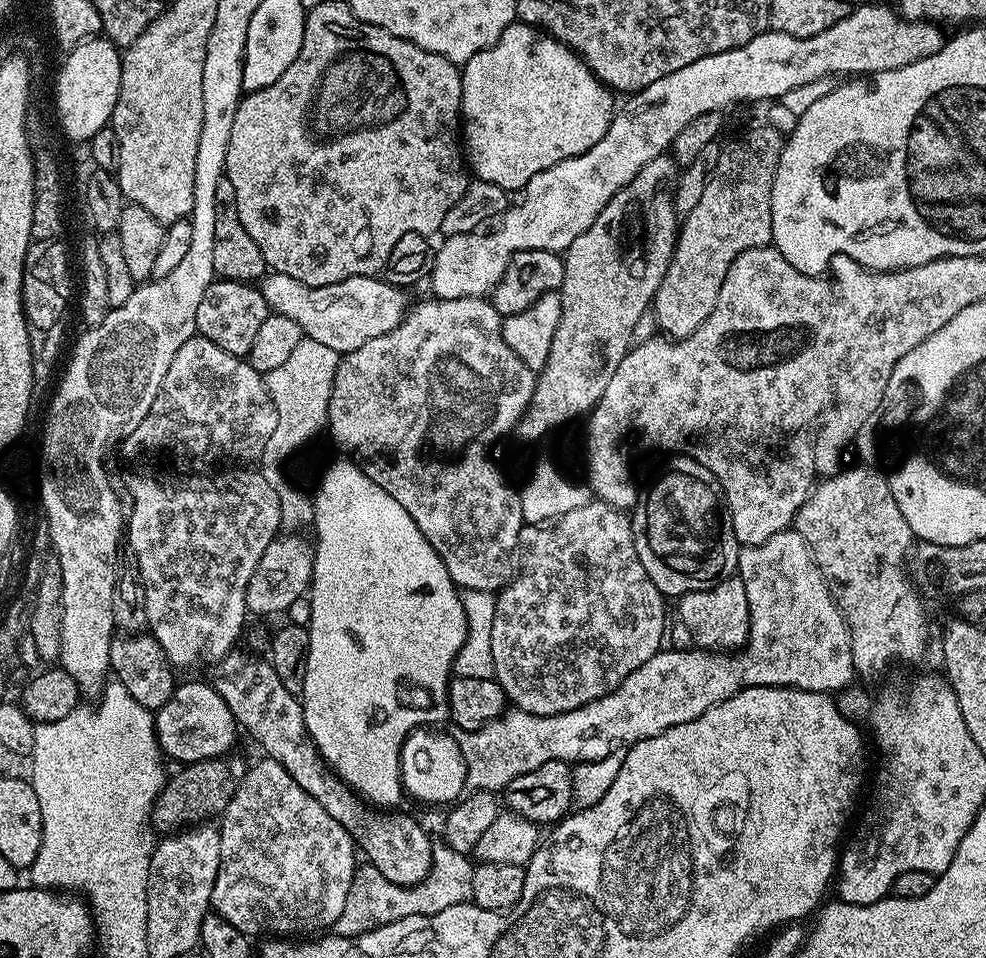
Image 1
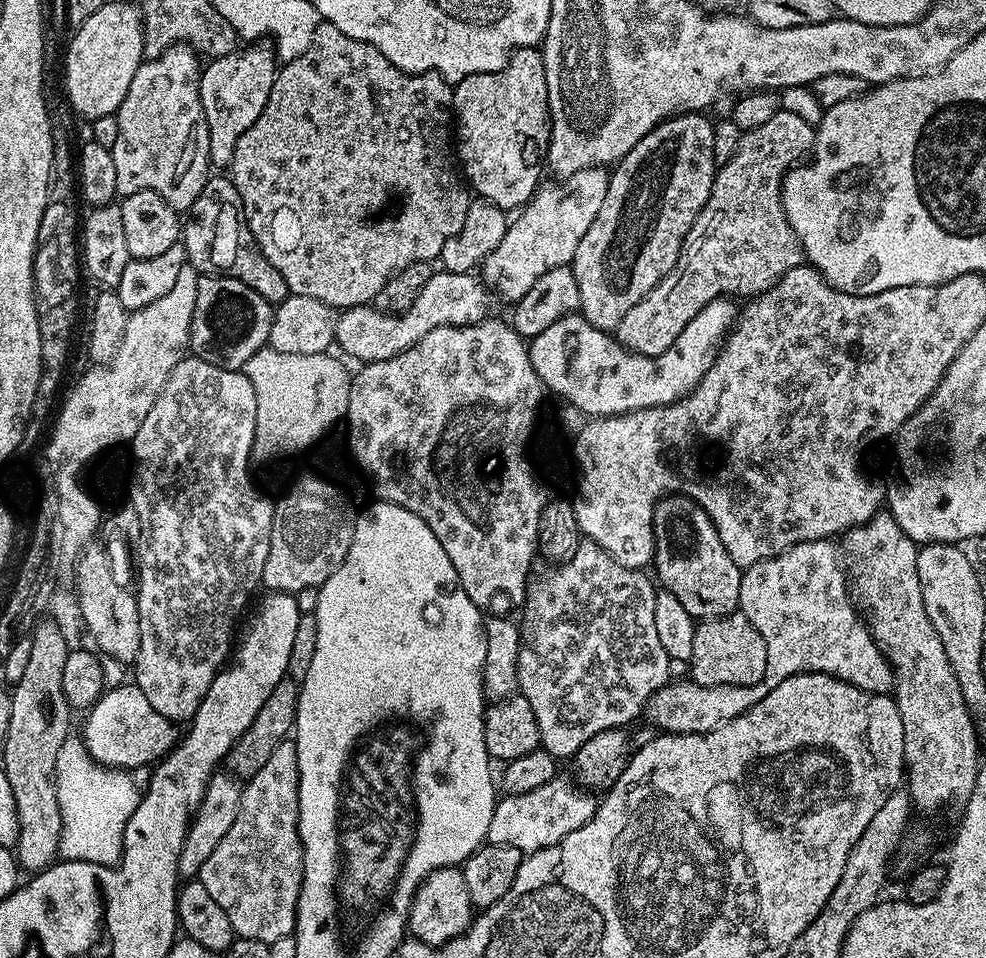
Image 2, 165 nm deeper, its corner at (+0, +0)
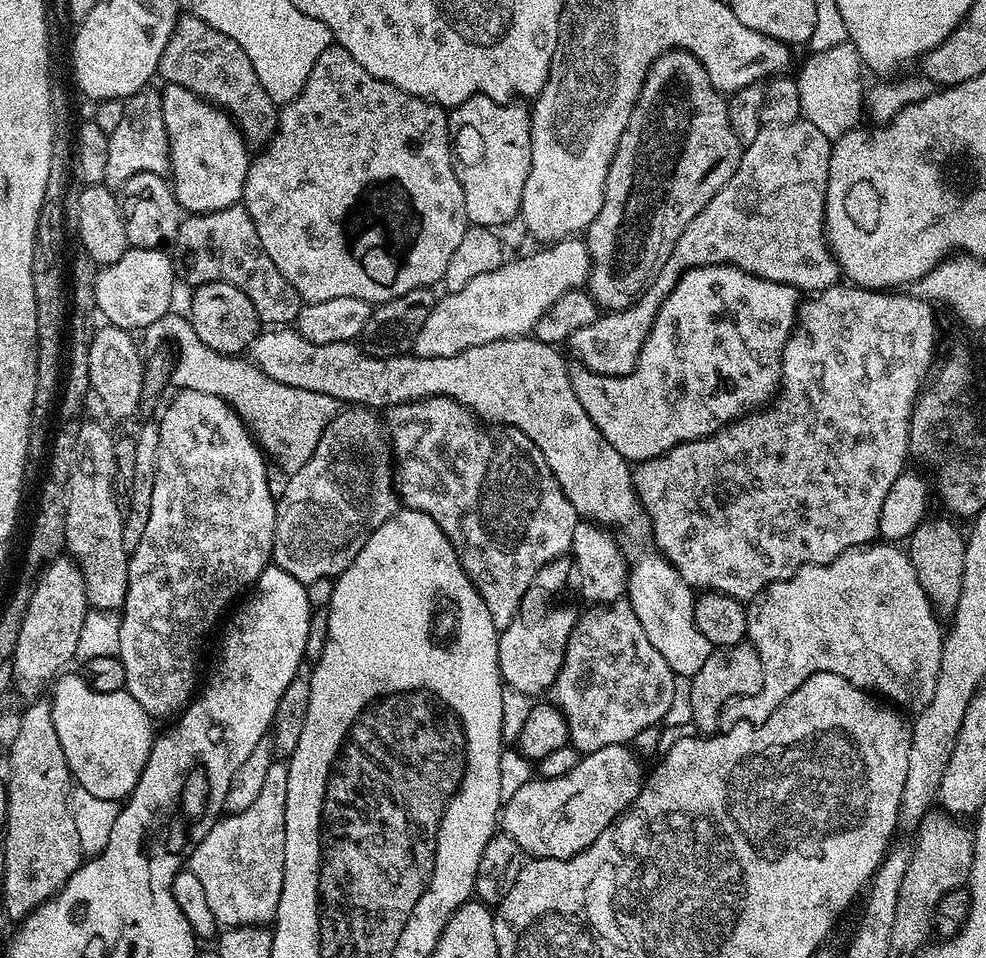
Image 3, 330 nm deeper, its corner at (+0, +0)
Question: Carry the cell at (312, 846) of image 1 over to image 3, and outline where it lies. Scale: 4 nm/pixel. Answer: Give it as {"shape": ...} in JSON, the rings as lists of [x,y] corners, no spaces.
{"shape":[[[273,762],[258,799],[250,802],[246,810],[217,819],[216,825],[195,841],[187,857],[187,867],[202,882],[217,925],[237,928],[239,924],[267,925],[275,921],[286,858],[287,781],[287,763]]]}

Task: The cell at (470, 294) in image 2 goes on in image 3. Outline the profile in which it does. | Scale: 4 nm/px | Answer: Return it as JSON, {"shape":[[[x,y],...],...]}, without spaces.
{"shape":[[[568,237],[555,241],[530,256],[500,265],[496,271],[482,274],[474,278],[468,286],[460,291],[445,293],[432,308],[426,326],[428,348],[426,354],[430,357],[450,357],[464,349],[485,345],[486,342],[516,339],[529,335],[536,327],[539,318],[569,290],[581,289],[588,281],[592,260],[589,258],[587,243],[579,237]]]}

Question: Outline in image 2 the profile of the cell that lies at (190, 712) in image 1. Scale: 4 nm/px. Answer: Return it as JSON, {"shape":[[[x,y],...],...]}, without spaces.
{"shape":[[[125,683],[109,689],[90,711],[82,739],[89,756],[107,767],[133,770],[153,765],[177,745],[180,732],[175,723],[154,710],[140,687]]]}

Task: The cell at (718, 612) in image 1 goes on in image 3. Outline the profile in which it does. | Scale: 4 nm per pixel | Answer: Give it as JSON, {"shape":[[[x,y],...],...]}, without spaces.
{"shape":[[[751,643],[713,648],[706,662],[702,662],[702,670],[690,677],[688,686],[686,708],[692,711],[692,720],[700,727],[697,729],[704,734],[715,733],[721,727],[724,707],[735,696],[751,696],[753,692],[762,690],[763,681],[762,658]]]}

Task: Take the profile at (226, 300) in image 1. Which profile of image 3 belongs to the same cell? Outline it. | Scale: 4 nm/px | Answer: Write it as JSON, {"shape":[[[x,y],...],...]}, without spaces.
{"shape":[[[215,280],[209,284],[199,285],[192,296],[192,305],[186,311],[187,319],[192,322],[194,334],[202,338],[210,350],[223,356],[240,356],[251,349],[257,336],[262,331],[258,314],[254,310],[254,302],[238,290],[238,286],[228,284],[225,280]]]}

